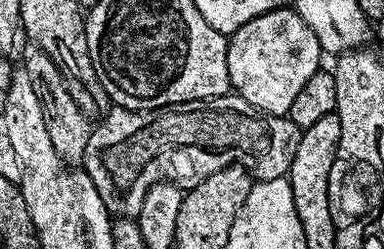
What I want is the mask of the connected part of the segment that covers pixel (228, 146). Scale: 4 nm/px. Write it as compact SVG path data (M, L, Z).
M235 94L227 95L224 104L212 104L208 98L187 102L184 110L182 106L161 106L155 110L125 110L122 106L114 106L97 119L91 129L81 165L92 184L96 184L96 192L100 192L100 200L104 200L111 216L137 219L148 188L157 182L175 182L177 186L189 188L212 176L212 172L220 172L226 166L233 165L245 168L255 181L285 177L295 159L301 131L301 127L288 116L266 114Z

